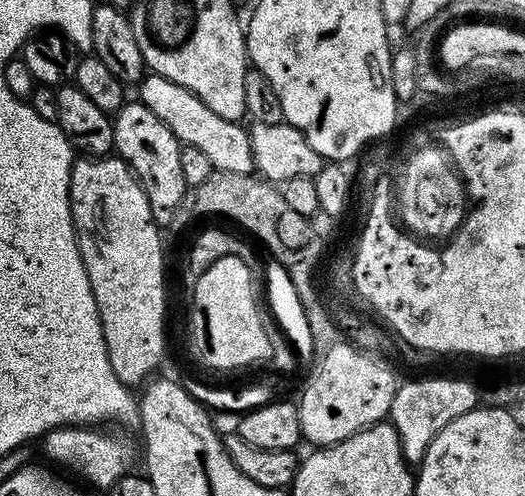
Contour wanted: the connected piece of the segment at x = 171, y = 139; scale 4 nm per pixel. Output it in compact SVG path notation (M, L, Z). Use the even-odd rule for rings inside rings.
M140 99L126 100L125 106L120 109L112 118L113 122L113 148L116 156L120 157L129 165L129 170L137 176L137 182L143 187L147 195L147 203L153 212L153 219L158 226L165 227L165 224L173 217L173 212L181 205L181 200L186 200L187 186L183 179L183 170L179 160L179 151L182 144L177 136L159 119L159 115L154 115Z

